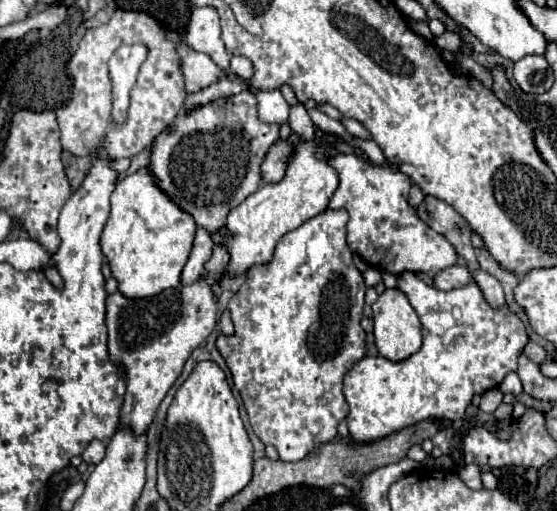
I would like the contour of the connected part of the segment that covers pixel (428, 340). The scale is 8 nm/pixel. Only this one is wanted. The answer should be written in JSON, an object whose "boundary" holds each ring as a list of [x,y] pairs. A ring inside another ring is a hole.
{"boundary":[[[403,272],[397,278],[397,288],[407,294],[411,306],[419,314],[419,320],[423,324],[423,346],[419,348],[419,352],[401,362],[391,362],[383,356],[363,356],[361,360],[357,360],[357,364],[353,364],[353,368],[349,368],[349,372],[345,374],[343,390],[349,402],[347,424],[353,440],[377,440],[429,418],[463,420],[465,410],[475,394],[497,388],[509,372],[517,370],[517,358],[529,342],[529,334],[519,316],[509,306],[489,306],[475,280],[465,288],[453,288],[443,292],[427,286],[413,272]],[[453,326],[463,326],[461,332],[465,334],[457,334],[451,342],[445,342],[445,332],[449,332]]]}

